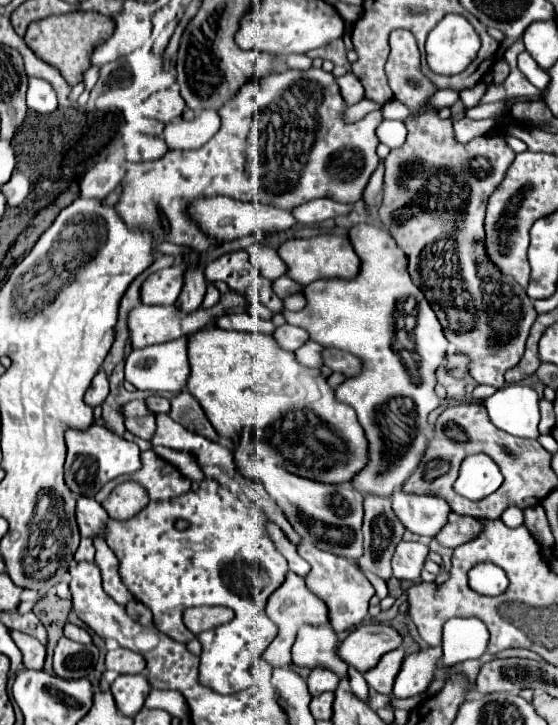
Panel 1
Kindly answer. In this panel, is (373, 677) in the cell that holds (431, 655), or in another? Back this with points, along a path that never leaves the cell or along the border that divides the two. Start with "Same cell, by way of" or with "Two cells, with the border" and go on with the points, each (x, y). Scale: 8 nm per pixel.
Two cells, with the border (392, 695), (395, 678), (397, 677), (397, 674), (399, 673), (399, 670), (401, 669), (402, 663), (404, 662), (406, 656)

